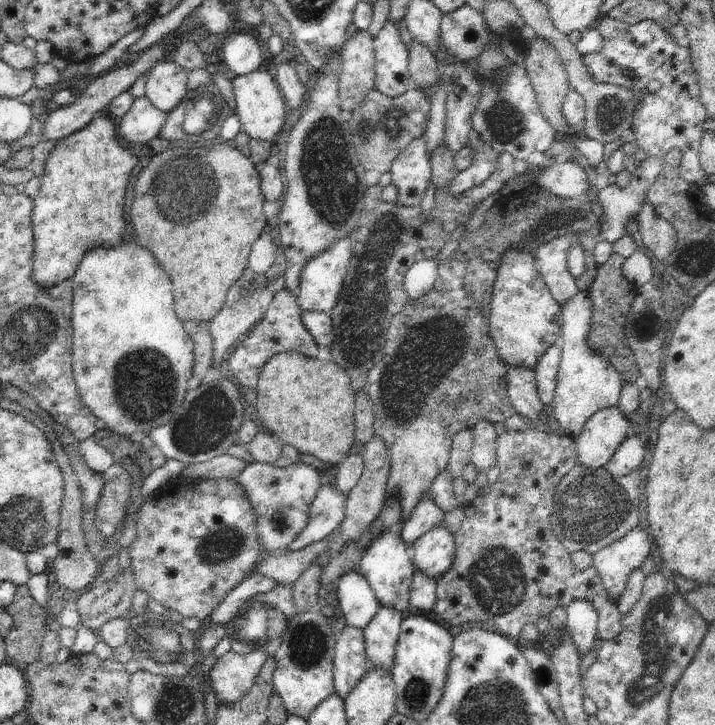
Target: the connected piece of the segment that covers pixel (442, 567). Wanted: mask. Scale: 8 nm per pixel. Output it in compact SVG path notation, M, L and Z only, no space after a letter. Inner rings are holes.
M444 526L429 530L411 547L415 570L422 571L428 578L439 581L454 562L456 547L455 535Z

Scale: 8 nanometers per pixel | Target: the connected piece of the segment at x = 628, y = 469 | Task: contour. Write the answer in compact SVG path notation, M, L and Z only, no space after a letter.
M639 436L627 437L605 464L606 470L615 477L623 477L630 474L635 468L643 466L644 452L647 445Z

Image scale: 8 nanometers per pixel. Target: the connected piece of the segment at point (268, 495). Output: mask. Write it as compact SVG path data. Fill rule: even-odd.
M302 461L287 467L254 462L249 464L235 481L245 488L257 514L257 537L264 556L270 555L272 551L285 549L305 529L310 505L322 486L318 469Z

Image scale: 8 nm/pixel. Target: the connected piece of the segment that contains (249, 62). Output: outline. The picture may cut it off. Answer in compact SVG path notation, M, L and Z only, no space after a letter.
M228 32L221 47L220 57L226 62L231 77L255 71L264 60L260 44L249 33Z

